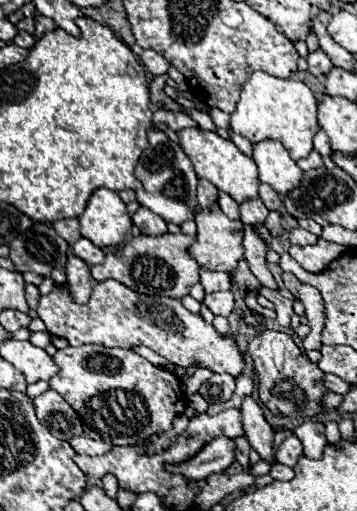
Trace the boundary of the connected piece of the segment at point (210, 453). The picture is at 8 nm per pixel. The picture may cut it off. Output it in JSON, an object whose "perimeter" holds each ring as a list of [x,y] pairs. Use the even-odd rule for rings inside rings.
{"perimeter":[[[216,437],[190,461],[184,461],[180,465],[166,465],[166,469],[190,479],[206,479],[212,473],[226,471],[234,463],[236,459],[234,455],[236,455],[236,439]]]}

